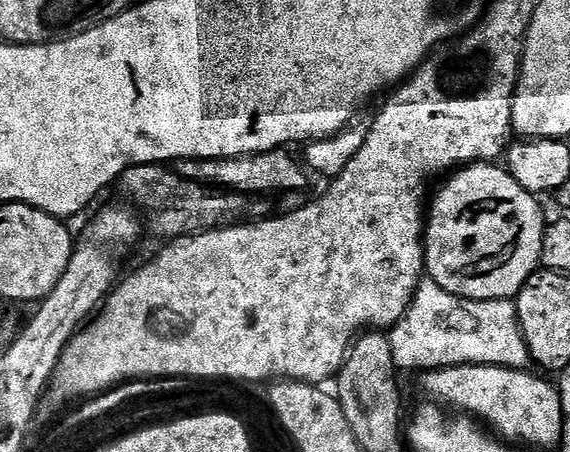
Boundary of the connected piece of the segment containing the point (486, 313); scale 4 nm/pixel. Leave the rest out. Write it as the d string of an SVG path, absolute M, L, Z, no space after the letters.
M427 277L421 279L408 312L391 328L390 338L394 361L401 372L417 367L420 373L427 373L441 367L469 365L524 369L530 363L513 300L462 299L446 293L446 289Z

